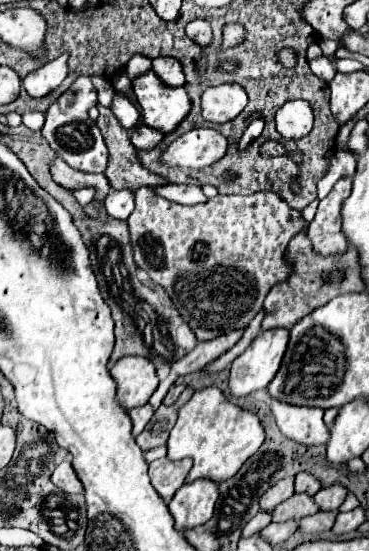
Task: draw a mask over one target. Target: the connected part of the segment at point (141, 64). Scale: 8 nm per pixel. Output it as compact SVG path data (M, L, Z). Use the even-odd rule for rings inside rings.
M133 56L131 62L127 64L127 78L129 78L129 82L133 84L135 74L141 76L141 74L147 74L147 70L151 70L151 60L145 58L145 56Z

